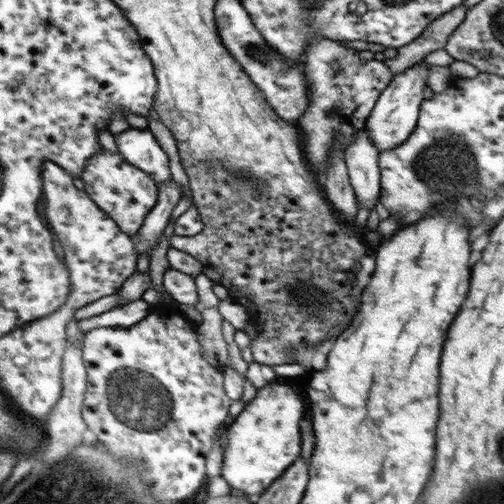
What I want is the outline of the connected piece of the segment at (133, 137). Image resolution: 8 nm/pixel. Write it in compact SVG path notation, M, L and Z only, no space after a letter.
M130 128L114 134L119 153L126 162L149 174L154 182L163 184L171 180L168 156L160 147L150 129Z

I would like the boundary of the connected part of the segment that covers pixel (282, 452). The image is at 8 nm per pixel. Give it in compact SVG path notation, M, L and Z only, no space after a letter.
M293 382L270 383L258 392L253 400L245 403L242 412L235 418L234 422L227 428L228 445L223 452L223 464L221 475L237 493L259 496L286 471L300 456L301 440L300 428L308 422L305 416L310 412L308 400L304 392L296 390Z

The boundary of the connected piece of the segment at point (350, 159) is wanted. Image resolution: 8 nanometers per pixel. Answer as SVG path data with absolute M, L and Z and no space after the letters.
M357 130L357 136L345 150L345 163L355 197L364 208L375 208L381 196L381 172L378 166L379 150L367 130Z

